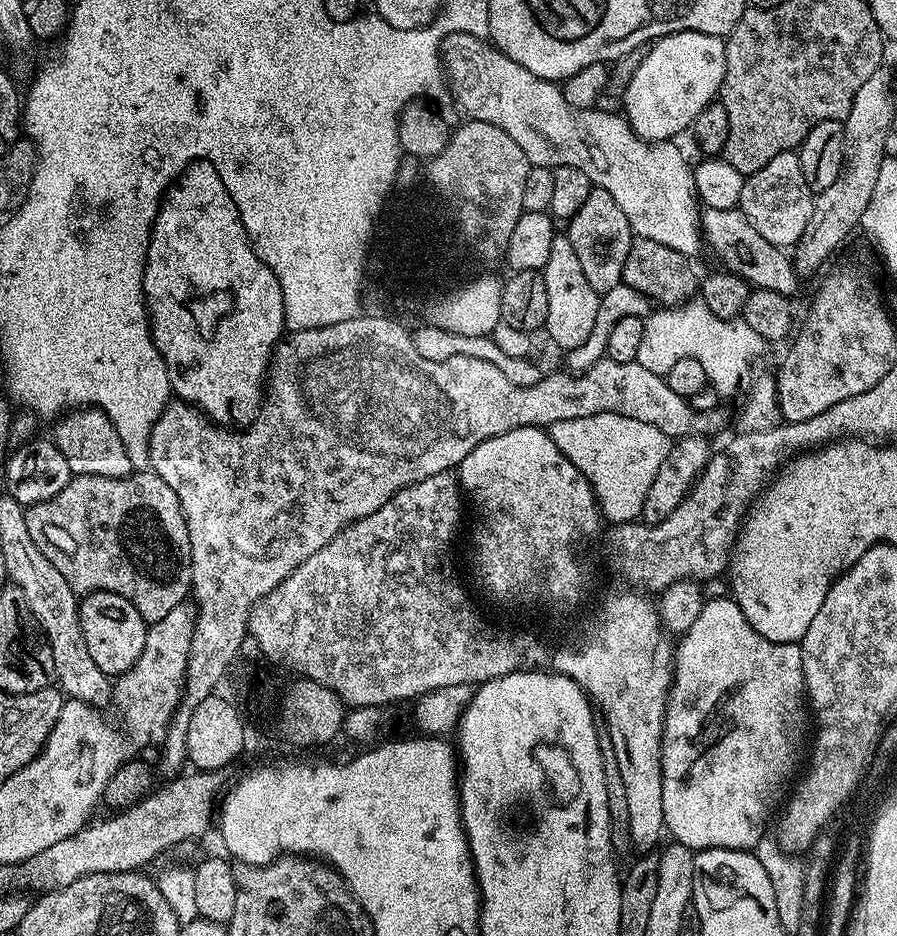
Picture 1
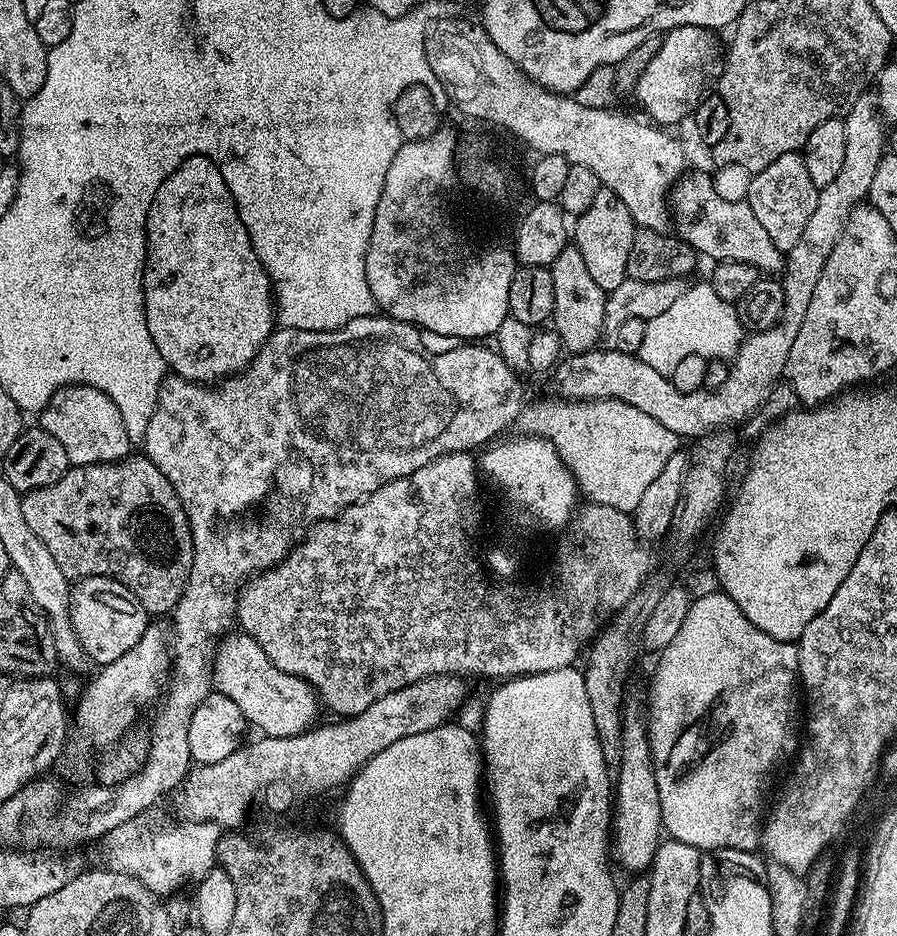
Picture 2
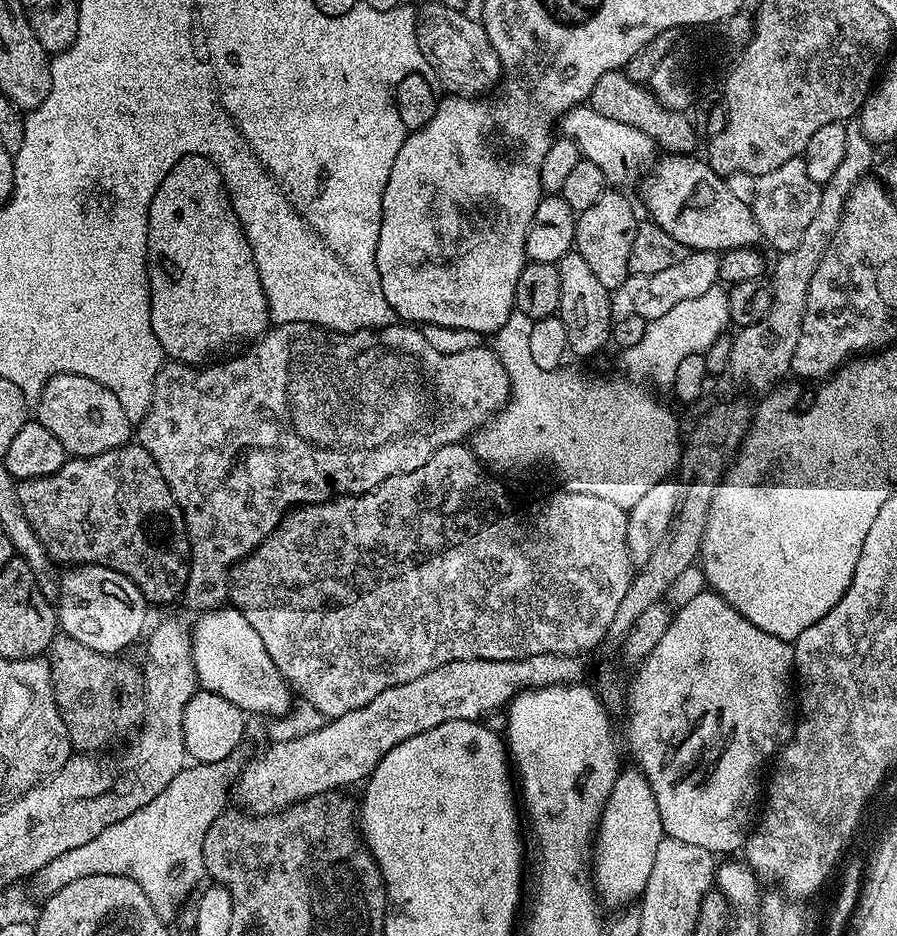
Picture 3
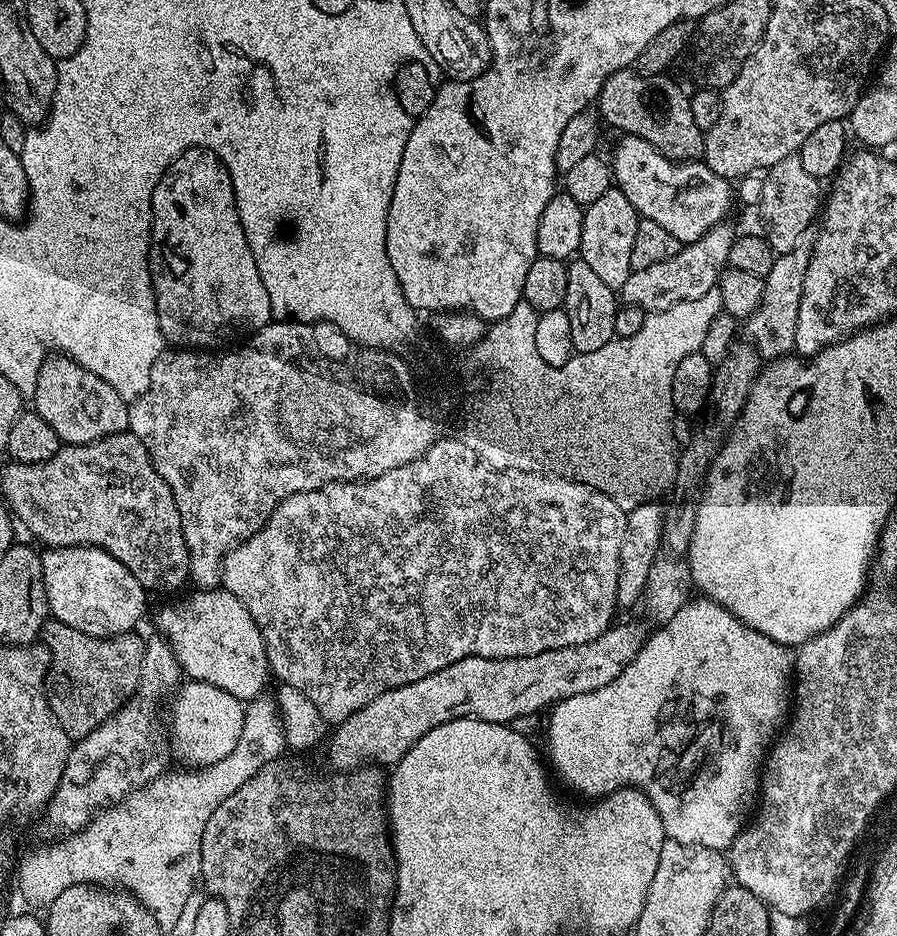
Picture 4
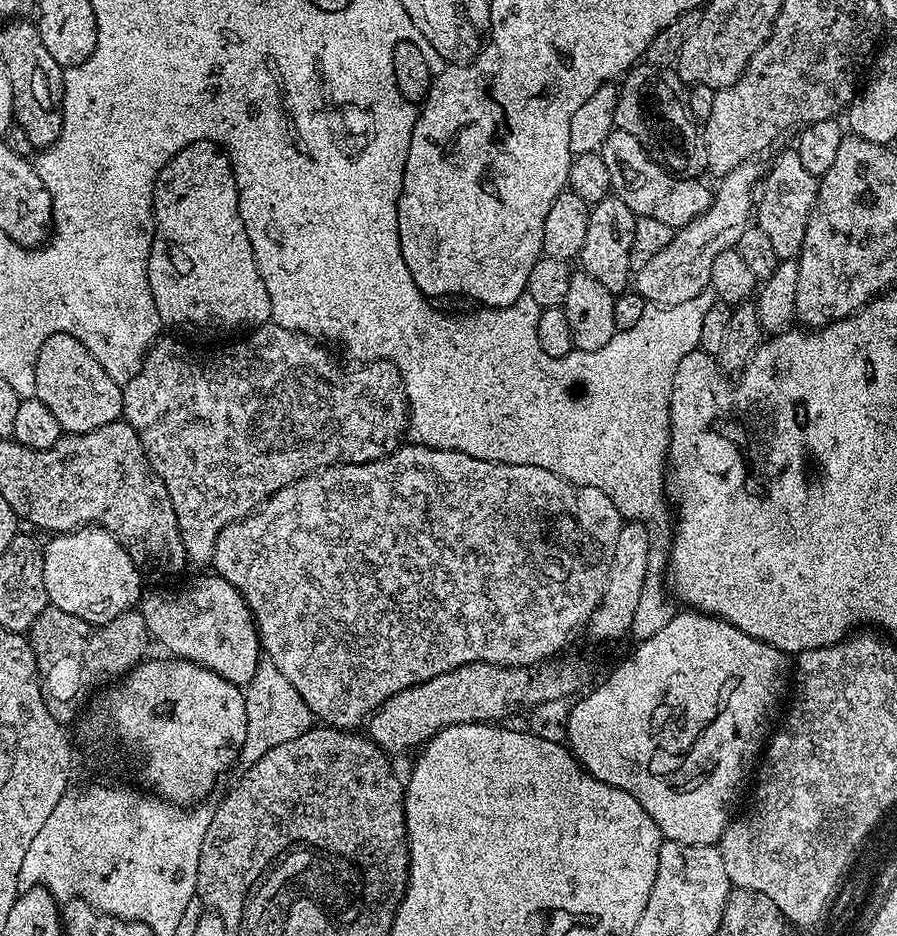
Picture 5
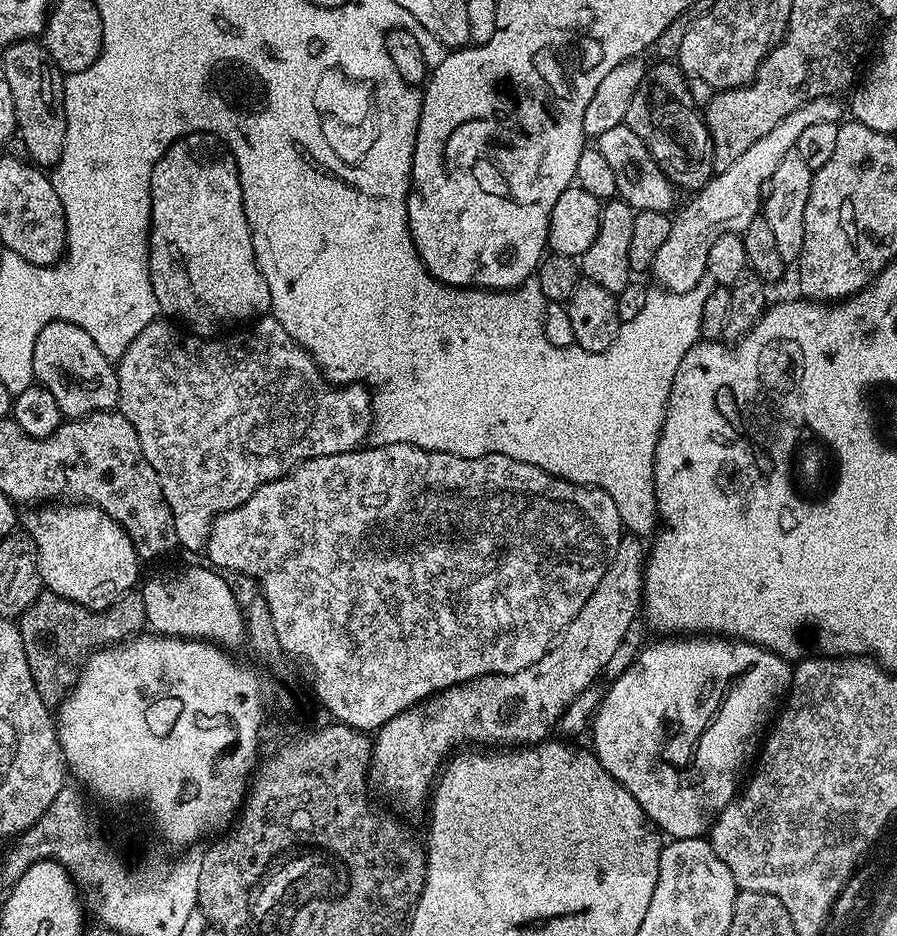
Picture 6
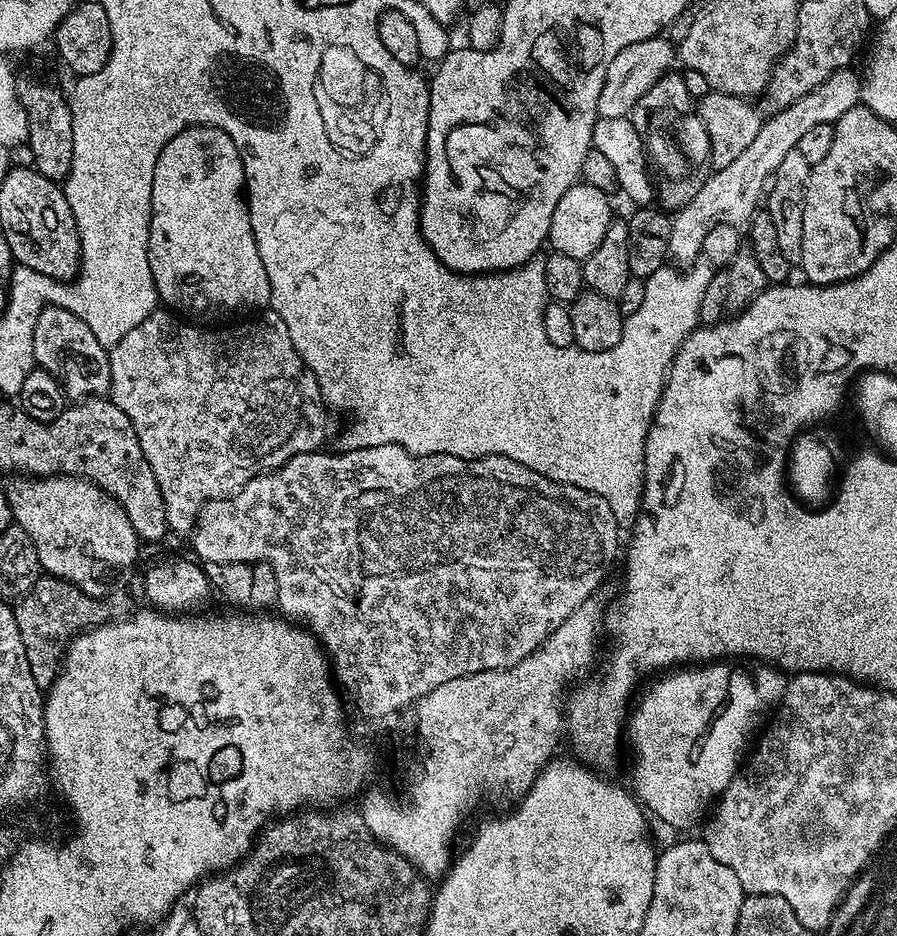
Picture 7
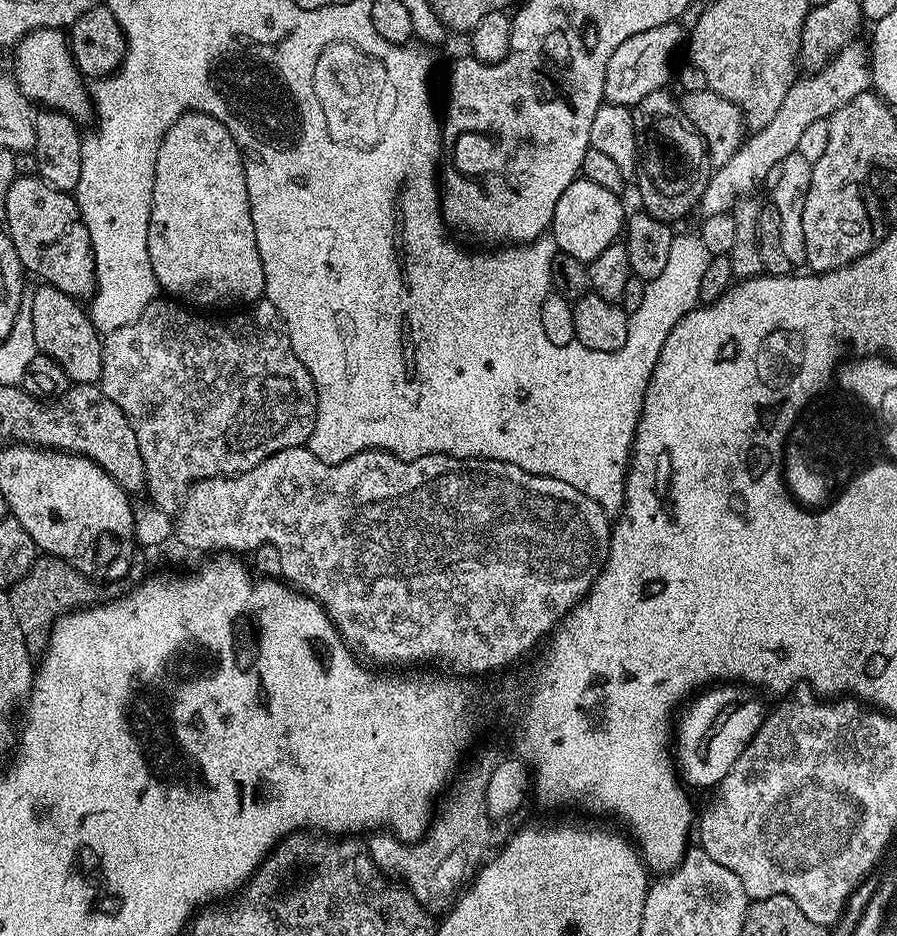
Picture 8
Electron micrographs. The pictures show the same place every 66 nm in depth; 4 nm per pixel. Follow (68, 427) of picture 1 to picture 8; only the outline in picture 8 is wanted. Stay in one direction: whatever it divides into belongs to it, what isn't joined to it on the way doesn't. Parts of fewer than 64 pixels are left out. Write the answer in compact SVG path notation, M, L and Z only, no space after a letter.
M41 283L40 289L30 296L30 311L32 314L32 342L37 353L54 358L62 370L66 370L69 381L73 385L78 384L96 384L102 374L102 354L104 345L102 343L101 333L97 332L92 324L92 317L86 311L79 299L74 296L68 296L62 290L58 290L52 284Z

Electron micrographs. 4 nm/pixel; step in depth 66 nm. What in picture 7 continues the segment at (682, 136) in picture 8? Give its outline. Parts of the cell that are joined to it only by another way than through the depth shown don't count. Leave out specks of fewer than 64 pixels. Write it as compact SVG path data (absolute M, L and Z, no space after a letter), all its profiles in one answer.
M676 70L669 71L632 107L630 117L637 133L644 143L644 155L650 161L654 173L654 196L659 207L665 210L679 210L702 190L708 181L712 166L712 143L706 134L694 108L694 97L686 90L683 75Z

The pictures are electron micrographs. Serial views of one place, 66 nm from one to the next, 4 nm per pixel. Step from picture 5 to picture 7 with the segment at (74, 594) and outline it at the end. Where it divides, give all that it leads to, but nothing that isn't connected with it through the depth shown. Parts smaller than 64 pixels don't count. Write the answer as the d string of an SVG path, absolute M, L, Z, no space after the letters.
M45 476L43 478L16 478L8 492L8 505L15 527L26 530L38 550L40 567L47 575L70 582L88 596L103 597L104 579L115 568L128 568L136 560L136 551L142 547L126 510L113 496L108 496L97 484L82 476Z

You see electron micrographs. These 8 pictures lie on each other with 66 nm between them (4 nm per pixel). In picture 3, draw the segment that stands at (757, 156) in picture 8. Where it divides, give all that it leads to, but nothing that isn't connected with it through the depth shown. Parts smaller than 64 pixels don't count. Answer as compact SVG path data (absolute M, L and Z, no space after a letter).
M689 251L682 262L670 266L658 274L649 276L630 274L622 286L613 289L611 310L615 319L622 317L638 317L649 321L662 318L678 302L686 302L698 298L698 294L706 294L706 290L717 287L720 280L720 257L714 252Z

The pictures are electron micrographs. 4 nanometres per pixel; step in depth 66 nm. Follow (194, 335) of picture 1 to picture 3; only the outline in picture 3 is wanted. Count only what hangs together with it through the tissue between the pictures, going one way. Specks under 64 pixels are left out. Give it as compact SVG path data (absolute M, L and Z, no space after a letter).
M184 156L162 178L148 211L148 289L150 290L150 326L154 330L154 338L162 346L165 357L169 361L181 364L207 366L221 358L231 357L260 339L270 327L268 303L262 290L262 282L258 278L258 266L254 262L254 254L248 245L244 227L238 222L232 200L224 185L224 179L219 170L204 156Z

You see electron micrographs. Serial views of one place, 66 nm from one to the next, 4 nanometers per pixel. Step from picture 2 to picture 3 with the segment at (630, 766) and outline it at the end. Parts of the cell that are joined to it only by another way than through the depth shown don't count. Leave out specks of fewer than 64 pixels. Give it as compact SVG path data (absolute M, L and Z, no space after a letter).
M625 767L616 779L614 790L600 816L594 851L590 856L590 876L597 897L607 907L609 904L616 909L631 905L635 896L636 899L643 897L646 882L650 882L650 869L654 866L658 842L662 842L666 835L650 782L639 767L631 767Z

